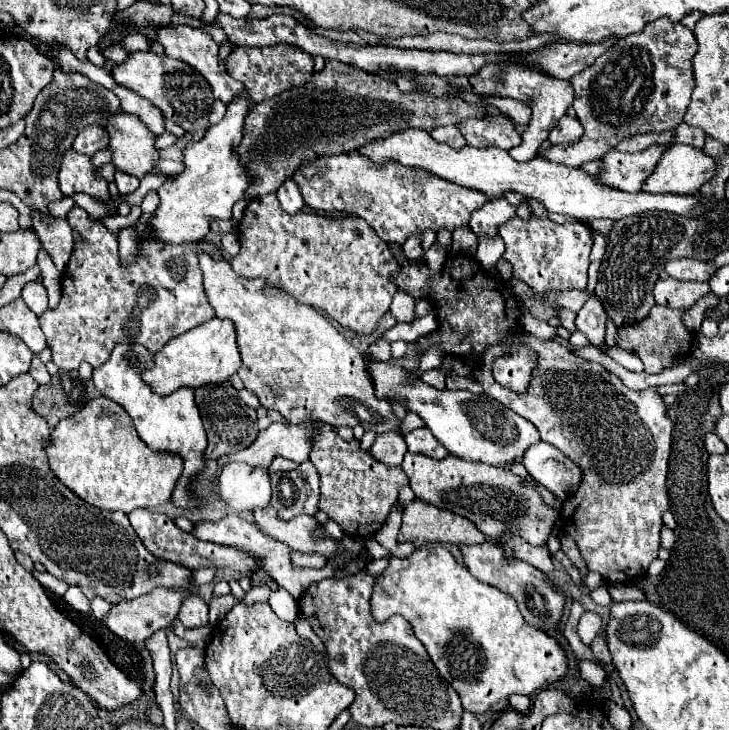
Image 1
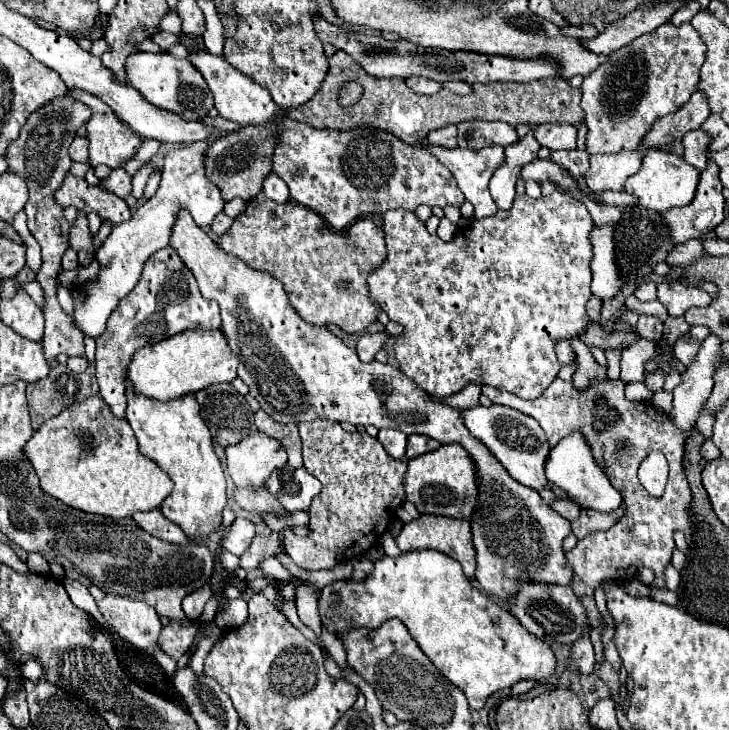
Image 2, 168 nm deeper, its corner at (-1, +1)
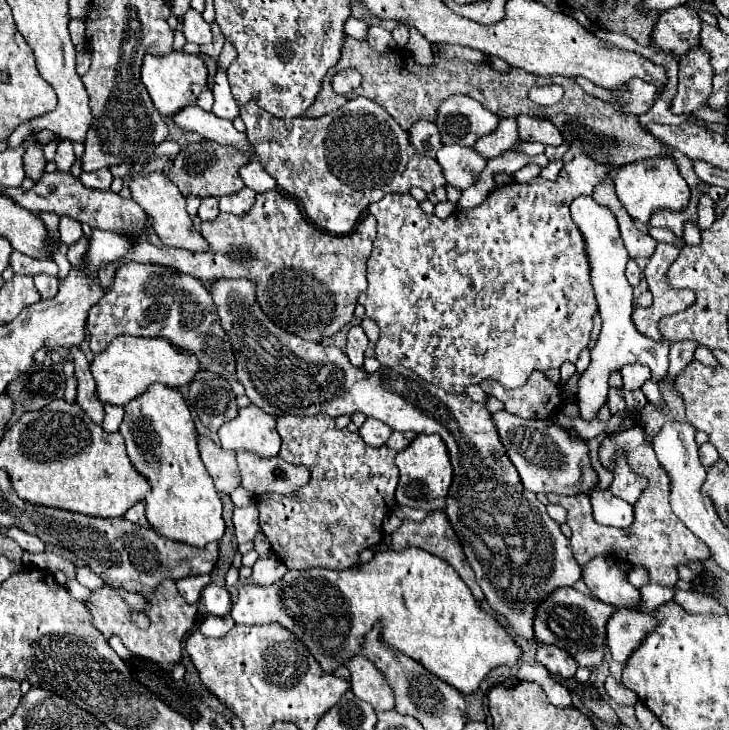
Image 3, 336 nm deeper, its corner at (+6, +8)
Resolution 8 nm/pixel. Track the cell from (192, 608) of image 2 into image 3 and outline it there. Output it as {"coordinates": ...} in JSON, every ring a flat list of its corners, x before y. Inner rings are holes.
{"coordinates":[[195,575,195,577,185,577,185,579,179,579,177,581,177,589,181,593,181,597,187,601,187,603,197,603,199,597,201,597,201,591,203,587,209,583,209,575]]}

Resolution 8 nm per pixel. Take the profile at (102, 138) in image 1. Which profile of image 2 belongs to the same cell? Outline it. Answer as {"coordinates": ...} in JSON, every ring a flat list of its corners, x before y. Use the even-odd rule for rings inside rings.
{"coordinates":[[74,138,68,150,74,162,88,162,88,140,86,138]]}

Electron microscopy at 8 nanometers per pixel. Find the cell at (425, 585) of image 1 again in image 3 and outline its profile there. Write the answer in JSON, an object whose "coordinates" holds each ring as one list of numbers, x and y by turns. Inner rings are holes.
{"coordinates":[[409,547,403,551,379,551,375,557,361,565,349,567,345,571,331,569,309,569,309,571,287,571,283,579,269,587,243,585,239,589,239,599,233,603,231,617,235,623,255,625,255,623,281,623,285,629,293,631,315,655,323,671,331,673,335,667,343,665,349,657,359,655,365,633,373,627,377,619,383,621,383,639,401,653,411,655,431,673,437,673,445,683,459,689,463,695,471,695,479,689,479,683,489,675,491,669,519,663,523,651,513,641,513,637,501,627,493,613,479,607,477,599,469,587,461,581,457,571,437,555,429,555,425,549]]}

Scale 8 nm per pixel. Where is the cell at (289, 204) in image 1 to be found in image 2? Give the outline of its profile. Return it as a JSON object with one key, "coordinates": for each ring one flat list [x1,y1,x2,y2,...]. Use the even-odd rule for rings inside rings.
{"coordinates":[[270,174,270,178,264,178,262,192,264,192,270,200,274,200,274,202,278,202,278,204,288,202,288,198,290,198,290,196,288,196,288,186,286,186,286,182,280,180,276,174]]}

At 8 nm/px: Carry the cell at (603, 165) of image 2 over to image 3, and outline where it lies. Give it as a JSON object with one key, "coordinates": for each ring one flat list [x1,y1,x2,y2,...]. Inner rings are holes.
{"coordinates":[[581,153,573,161,565,163,559,177,555,181,547,181,543,177,535,177,529,183,517,183,513,181,509,187,499,187,493,189,491,195,479,205,469,211,455,211,451,217,445,221,439,219,437,215,425,215,413,199,413,195,405,193,389,193,381,201,373,203,369,207,369,213,375,215,377,219,377,239,371,257,367,259,367,281,369,287,359,295,359,303,365,307,367,317,373,319,379,325,379,341,375,347,375,357,379,359,381,365,385,367,407,367,415,371,421,379,449,391,449,393,463,393,467,385,479,385,483,379,493,379,507,389,517,389,523,387,529,379,529,375,535,369,551,369,551,367,561,367,565,361,575,363,579,359,581,349,589,345,589,335,593,327,593,315,597,311,597,301,593,299,593,289,589,287,589,263,585,259,585,249,581,243,581,233,577,231,577,225,573,223,569,207,571,202,579,195,589,195,595,191,595,187,605,181,611,173,609,163,597,163,589,155]]}

